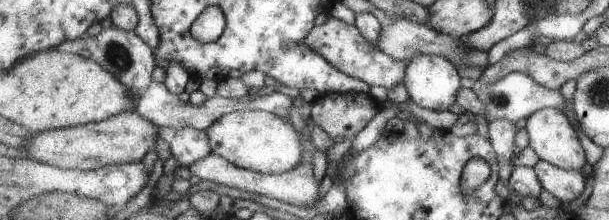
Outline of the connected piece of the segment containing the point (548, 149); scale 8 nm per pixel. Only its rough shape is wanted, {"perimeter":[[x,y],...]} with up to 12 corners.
{"perimeter":[[543,108],[527,118],[541,160],[583,171],[588,159],[567,115]]}

